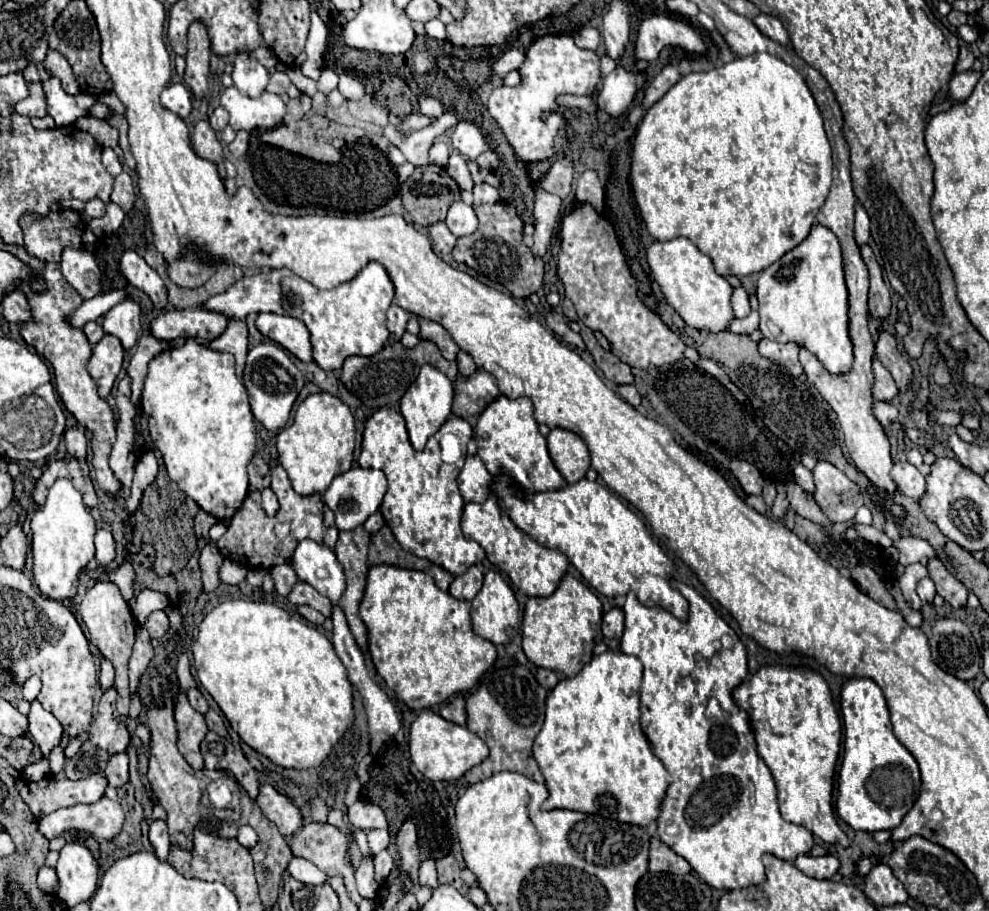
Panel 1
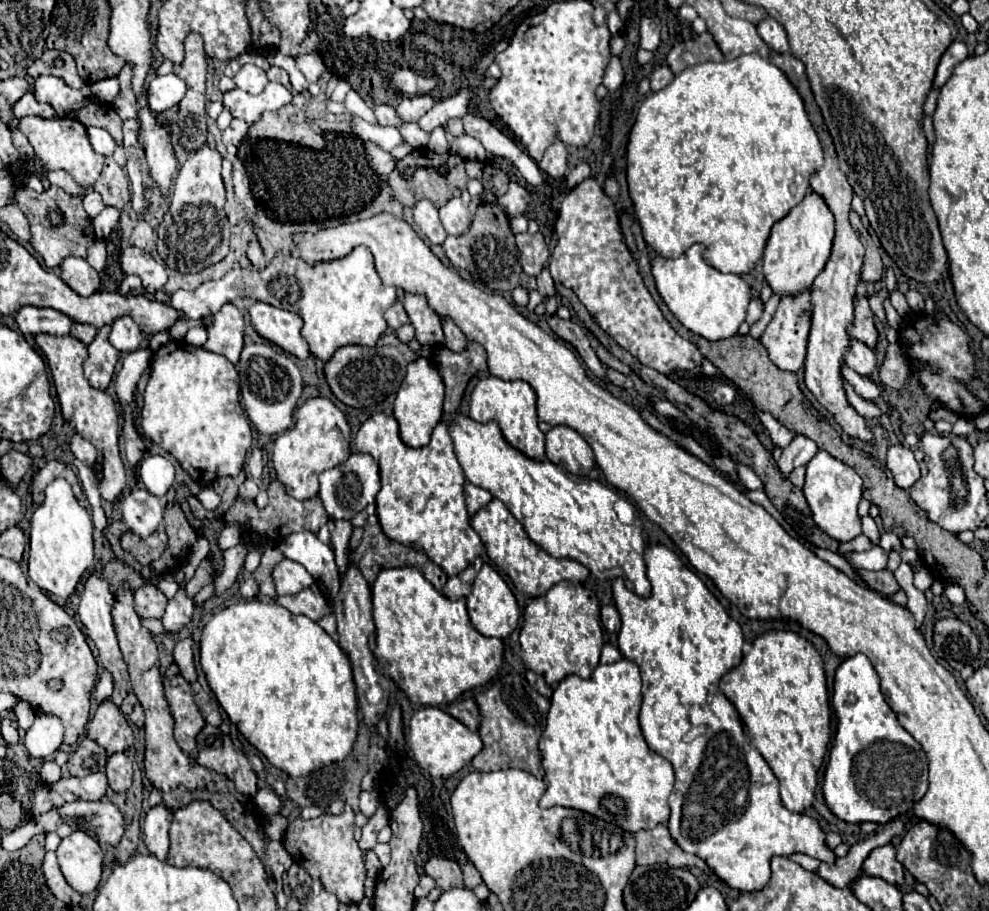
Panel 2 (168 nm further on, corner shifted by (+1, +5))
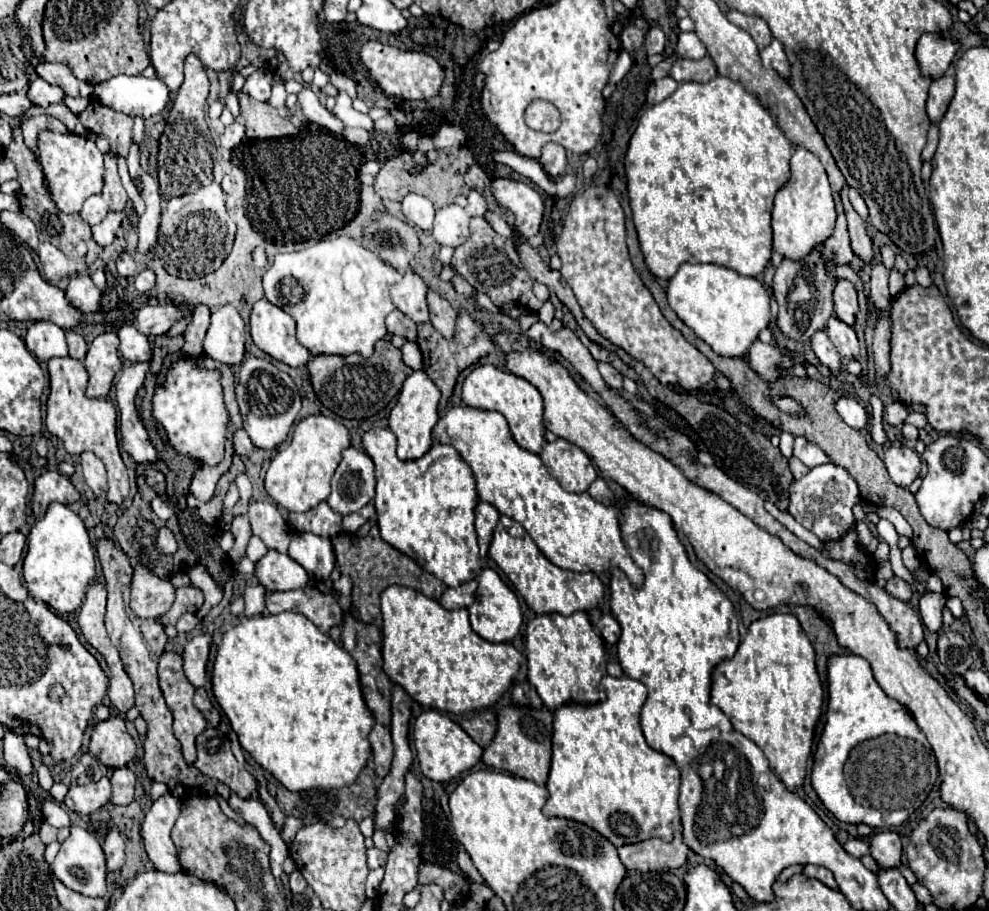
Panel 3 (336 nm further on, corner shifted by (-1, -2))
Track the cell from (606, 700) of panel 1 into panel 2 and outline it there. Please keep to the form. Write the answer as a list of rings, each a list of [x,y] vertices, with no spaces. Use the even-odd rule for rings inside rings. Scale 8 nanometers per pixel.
[[[626,658],[614,664],[600,664],[588,680],[582,680],[580,676],[566,676],[556,686],[552,694],[552,706],[548,712],[544,738],[540,738],[542,766],[548,784],[544,796],[540,798],[540,808],[576,808],[610,824],[616,824],[630,834],[642,828],[654,828],[656,824],[668,822],[668,796],[674,788],[674,770],[664,756],[648,748],[642,736],[638,724],[638,712],[642,704],[640,688],[640,670],[634,662]]]

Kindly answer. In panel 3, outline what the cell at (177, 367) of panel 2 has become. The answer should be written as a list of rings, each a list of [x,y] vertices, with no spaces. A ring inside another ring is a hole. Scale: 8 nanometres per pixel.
[[[180,357],[176,363],[172,363],[164,383],[156,387],[152,397],[152,415],[164,427],[170,445],[180,455],[208,467],[222,463],[226,429],[230,423],[220,379],[222,373],[218,369],[206,369],[196,357]]]

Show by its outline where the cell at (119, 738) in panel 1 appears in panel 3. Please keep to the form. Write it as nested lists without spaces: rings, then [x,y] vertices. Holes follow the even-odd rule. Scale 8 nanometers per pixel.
[[[120,715],[108,717],[94,725],[90,739],[90,753],[106,767],[124,767],[136,757],[136,743],[126,731],[126,723]]]

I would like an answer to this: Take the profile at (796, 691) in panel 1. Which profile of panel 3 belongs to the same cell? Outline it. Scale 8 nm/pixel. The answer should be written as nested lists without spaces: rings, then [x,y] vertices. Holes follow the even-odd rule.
[[[774,613],[760,621],[754,621],[748,627],[748,635],[740,643],[736,655],[722,661],[712,673],[712,703],[730,717],[736,731],[752,739],[764,751],[770,767],[788,791],[796,791],[804,783],[808,761],[812,757],[814,729],[824,705],[824,689],[816,671],[814,655],[814,647],[804,635],[798,619],[794,615]]]

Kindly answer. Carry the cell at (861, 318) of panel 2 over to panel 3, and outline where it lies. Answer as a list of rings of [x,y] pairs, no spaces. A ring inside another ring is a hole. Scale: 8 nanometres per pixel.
[[[838,279],[834,285],[834,313],[840,321],[854,327],[858,315],[858,293],[850,281]]]

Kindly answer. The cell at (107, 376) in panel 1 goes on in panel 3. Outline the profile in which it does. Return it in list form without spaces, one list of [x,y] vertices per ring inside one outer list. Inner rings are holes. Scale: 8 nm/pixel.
[[[106,331],[90,343],[90,349],[84,359],[86,371],[90,375],[88,389],[86,389],[88,397],[106,397],[108,395],[114,375],[122,367],[116,347],[118,347],[118,337],[114,331]]]

